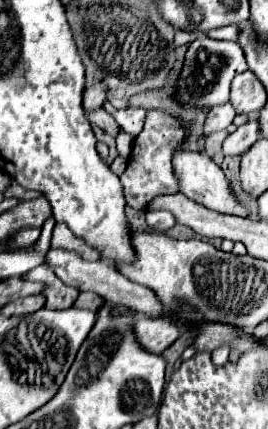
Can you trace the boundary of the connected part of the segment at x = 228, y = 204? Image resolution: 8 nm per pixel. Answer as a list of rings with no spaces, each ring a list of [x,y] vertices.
[[[185,149],[177,151],[177,155],[173,157],[173,167],[175,167],[175,175],[179,177],[179,183],[181,183],[181,193],[185,193],[195,203],[199,203],[211,211],[217,211],[217,213],[249,217],[249,209],[243,203],[237,203],[237,199],[233,199],[233,189],[229,187],[229,181],[225,179],[225,173],[221,171],[221,167],[217,163],[213,163],[213,159],[209,159],[207,155],[185,151]]]

